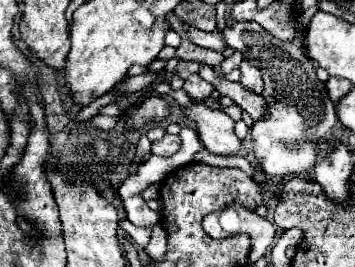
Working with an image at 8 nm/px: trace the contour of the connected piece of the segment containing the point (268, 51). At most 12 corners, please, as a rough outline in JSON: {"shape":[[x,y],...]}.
{"shape":[[220,29],[264,71],[272,119],[252,147],[272,177],[304,175],[336,105],[300,39]]}

